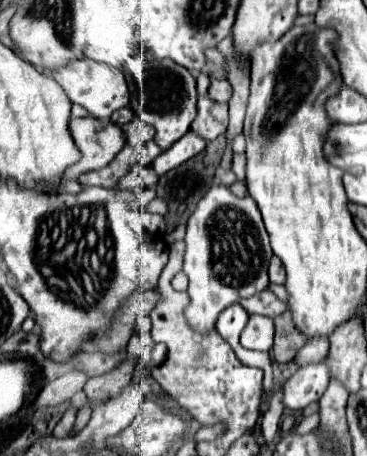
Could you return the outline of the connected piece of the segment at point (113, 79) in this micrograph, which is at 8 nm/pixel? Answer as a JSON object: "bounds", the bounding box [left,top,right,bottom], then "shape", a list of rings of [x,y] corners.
{"bounds":[52,58,130,120],"shape":[[[90,58],[72,60],[66,68],[56,70],[52,76],[64,88],[70,102],[84,106],[88,110],[88,114],[94,116],[94,118],[106,120],[106,118],[112,116],[112,112],[128,106],[128,102],[130,102],[130,90],[128,90],[124,74],[118,68],[112,68],[108,64],[94,62]]]}

